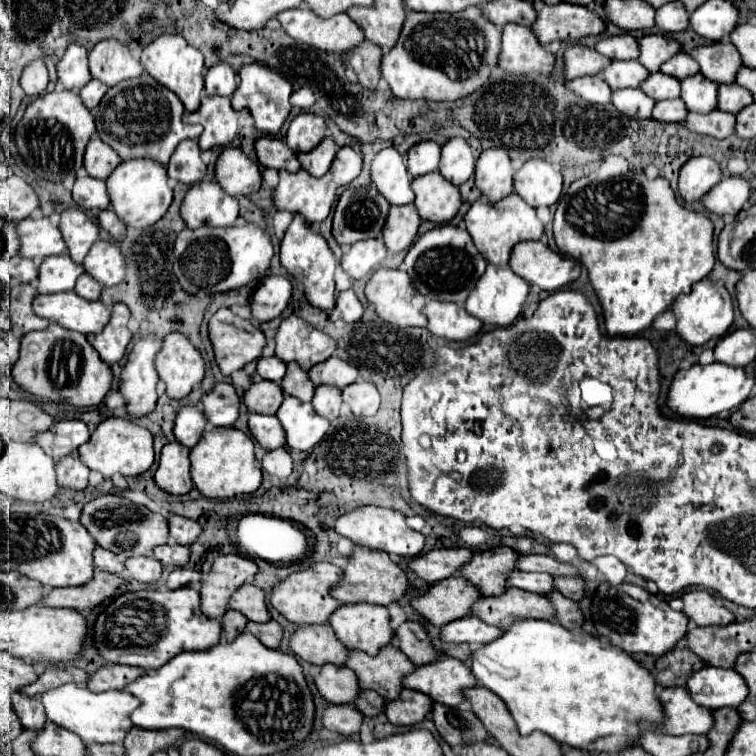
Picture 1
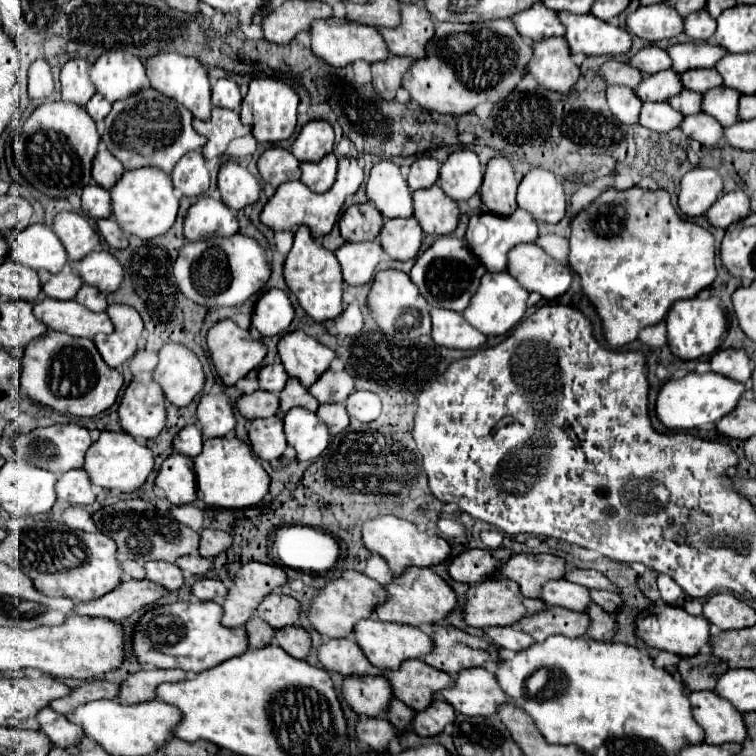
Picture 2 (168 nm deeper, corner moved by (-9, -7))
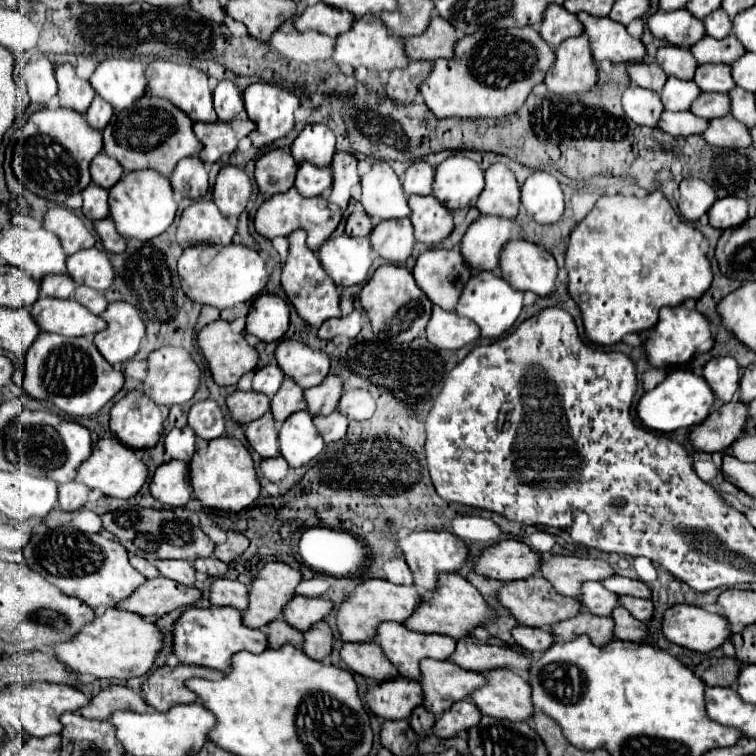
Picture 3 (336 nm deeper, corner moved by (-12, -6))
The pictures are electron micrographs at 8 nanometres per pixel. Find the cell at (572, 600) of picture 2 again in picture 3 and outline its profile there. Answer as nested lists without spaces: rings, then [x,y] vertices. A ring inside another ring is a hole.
[[[588,581],[580,587],[580,597],[584,609],[588,609],[594,615],[610,615],[612,609],[618,605],[618,595],[610,593],[596,581]]]

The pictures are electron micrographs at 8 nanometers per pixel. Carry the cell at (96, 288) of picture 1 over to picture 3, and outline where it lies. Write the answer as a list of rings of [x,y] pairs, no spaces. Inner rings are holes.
[[[84,285],[76,287],[74,299],[76,299],[80,305],[84,305],[88,311],[92,311],[94,315],[104,313],[106,307],[108,307],[108,301],[106,301],[106,297],[104,297],[102,291],[96,291],[96,289],[90,289],[90,287],[84,287]]]

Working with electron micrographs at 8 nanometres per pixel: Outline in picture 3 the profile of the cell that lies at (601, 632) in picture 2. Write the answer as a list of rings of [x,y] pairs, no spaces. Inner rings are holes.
[[[616,607],[612,611],[612,619],[614,619],[614,637],[616,639],[624,639],[624,641],[642,641],[642,639],[646,639],[646,635],[648,635],[646,623],[634,619],[622,607]]]

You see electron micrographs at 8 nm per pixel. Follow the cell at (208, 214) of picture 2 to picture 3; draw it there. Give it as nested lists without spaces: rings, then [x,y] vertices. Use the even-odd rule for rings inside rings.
[[[194,201],[182,211],[176,239],[180,247],[192,247],[196,243],[228,245],[236,233],[236,223],[220,213],[214,201]]]

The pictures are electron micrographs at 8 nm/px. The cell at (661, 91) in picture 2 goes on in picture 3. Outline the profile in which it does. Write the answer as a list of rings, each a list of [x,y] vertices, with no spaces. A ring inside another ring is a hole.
[[[668,77],[666,85],[662,87],[662,91],[658,95],[662,99],[664,109],[688,111],[688,107],[692,105],[692,99],[696,99],[696,95],[700,95],[700,87],[696,87],[696,83],[692,83],[692,81]]]

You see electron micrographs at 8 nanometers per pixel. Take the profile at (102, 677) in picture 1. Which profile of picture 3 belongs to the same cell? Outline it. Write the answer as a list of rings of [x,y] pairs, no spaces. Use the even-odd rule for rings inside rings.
[[[178,665],[178,667],[158,667],[144,683],[142,697],[156,711],[166,711],[178,703],[194,703],[196,695],[186,691],[184,681],[190,677],[202,679],[222,679],[224,671],[212,671],[198,665]]]

